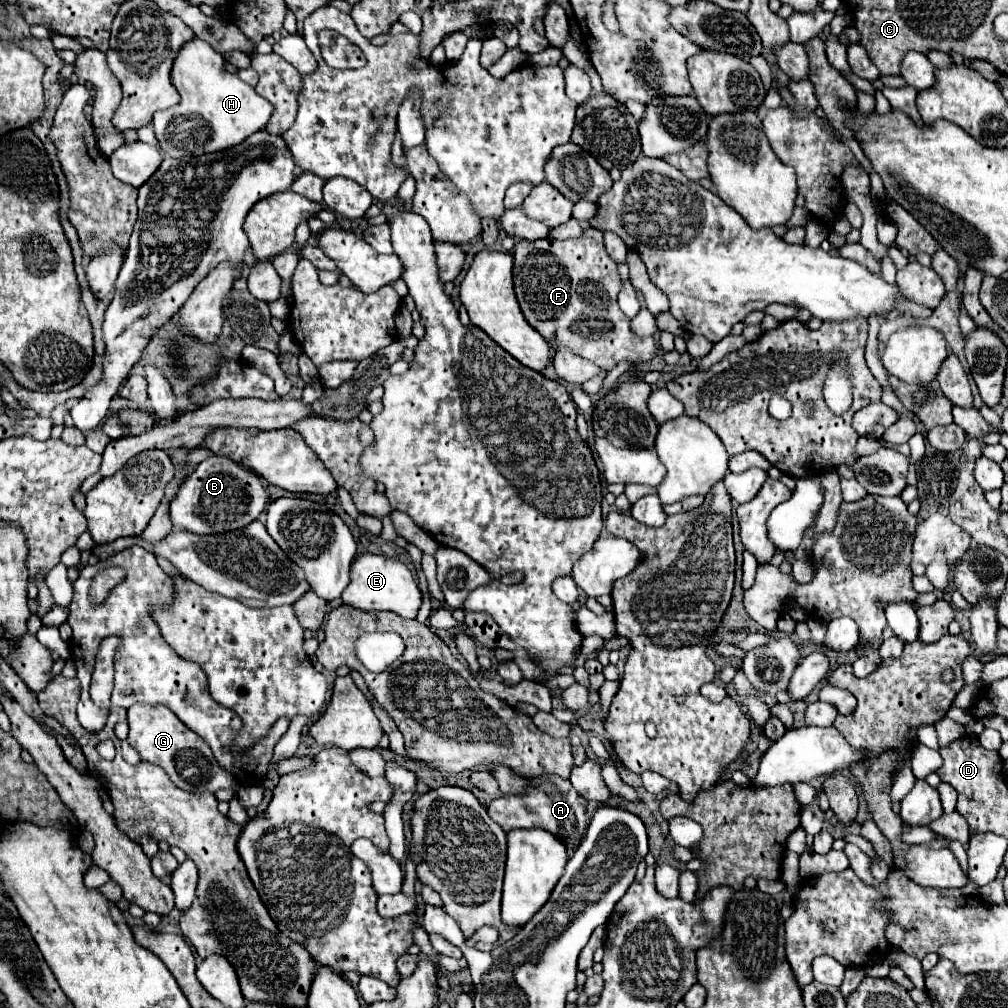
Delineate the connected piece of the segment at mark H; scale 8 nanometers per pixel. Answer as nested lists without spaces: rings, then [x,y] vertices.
[[[198,37],[184,43],[184,47],[178,51],[174,65],[172,65],[172,85],[180,93],[180,103],[166,111],[154,113],[152,125],[154,125],[156,139],[162,151],[174,159],[190,157],[190,155],[198,157],[198,155],[206,155],[214,151],[224,151],[230,145],[238,145],[252,133],[262,131],[272,115],[272,105],[264,97],[260,97],[254,91],[254,87],[248,87],[244,81],[240,81],[240,77],[234,77],[232,73],[228,73],[224,69],[224,57]]]

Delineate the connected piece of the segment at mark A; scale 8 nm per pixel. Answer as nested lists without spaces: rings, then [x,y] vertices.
[[[540,775],[540,777],[532,779],[528,793],[524,793],[524,795],[504,795],[504,797],[494,799],[488,805],[488,815],[492,817],[492,821],[502,825],[504,831],[532,829],[532,827],[546,829],[552,835],[560,837],[568,845],[570,853],[576,849],[576,845],[580,845],[580,841],[584,837],[584,829],[588,827],[584,797],[580,797],[576,793],[576,789],[572,787],[572,783],[568,779],[552,777],[552,775]]]

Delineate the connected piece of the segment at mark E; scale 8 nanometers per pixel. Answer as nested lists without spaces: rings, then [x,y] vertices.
[[[364,553],[358,555],[350,565],[350,585],[342,593],[344,605],[362,611],[392,611],[404,619],[416,619],[422,605],[422,593],[414,579],[414,573],[400,559],[390,559],[384,555]]]

